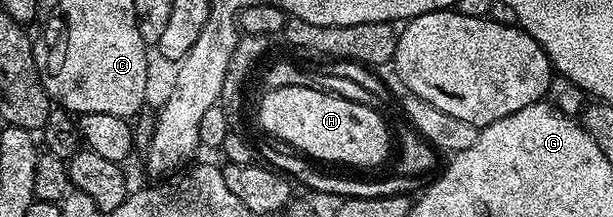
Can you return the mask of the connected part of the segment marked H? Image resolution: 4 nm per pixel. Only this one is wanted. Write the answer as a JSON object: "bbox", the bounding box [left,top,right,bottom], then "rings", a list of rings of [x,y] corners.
{"bbox":[260,86,390,168],"rings":[[[282,86],[263,93],[260,124],[272,136],[285,140],[297,153],[313,161],[353,164],[356,168],[376,168],[390,156],[390,132],[377,109],[358,106],[346,98],[306,90],[306,86]]]}

